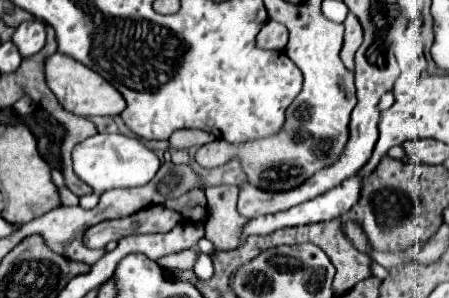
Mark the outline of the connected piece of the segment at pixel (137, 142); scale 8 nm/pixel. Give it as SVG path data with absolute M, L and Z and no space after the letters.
M94 134L74 148L72 158L74 158L74 172L78 174L78 178L94 188L92 194L79 199L79 206L87 210L98 204L102 192L112 188L144 186L154 178L154 174L160 168L160 158L154 154L154 150L150 150L140 138L124 134Z

